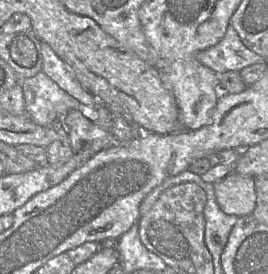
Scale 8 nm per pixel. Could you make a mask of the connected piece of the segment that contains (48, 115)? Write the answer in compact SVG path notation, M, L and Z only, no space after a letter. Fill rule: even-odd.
M43 71L20 80L23 90L26 116L35 124L59 126L62 118L71 110L79 110L81 103L62 90Z

